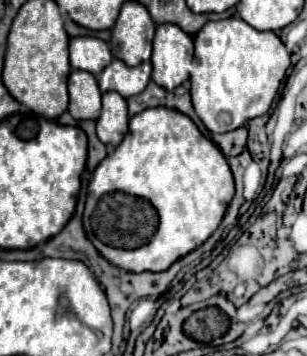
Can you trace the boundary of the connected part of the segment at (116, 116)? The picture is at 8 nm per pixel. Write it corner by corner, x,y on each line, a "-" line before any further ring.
102,93
102,115
98,117
98,139
104,145
118,145
128,133
128,105
120,93

